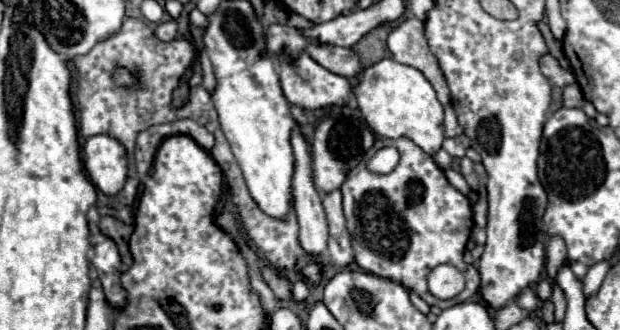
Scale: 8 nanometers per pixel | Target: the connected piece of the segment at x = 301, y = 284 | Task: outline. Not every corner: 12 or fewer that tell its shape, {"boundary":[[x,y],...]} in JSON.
{"boundary":[[302,279],[292,286],[294,301],[306,300],[309,296],[308,284]]}

